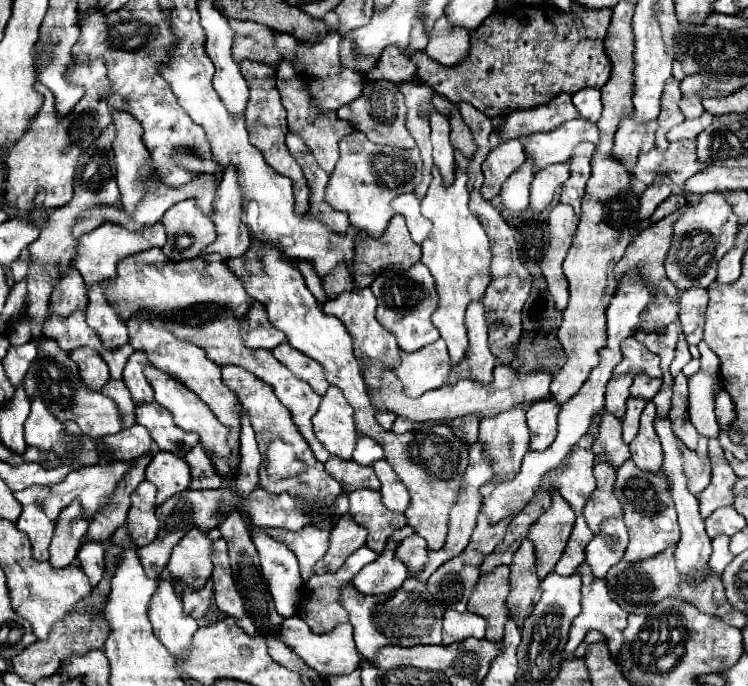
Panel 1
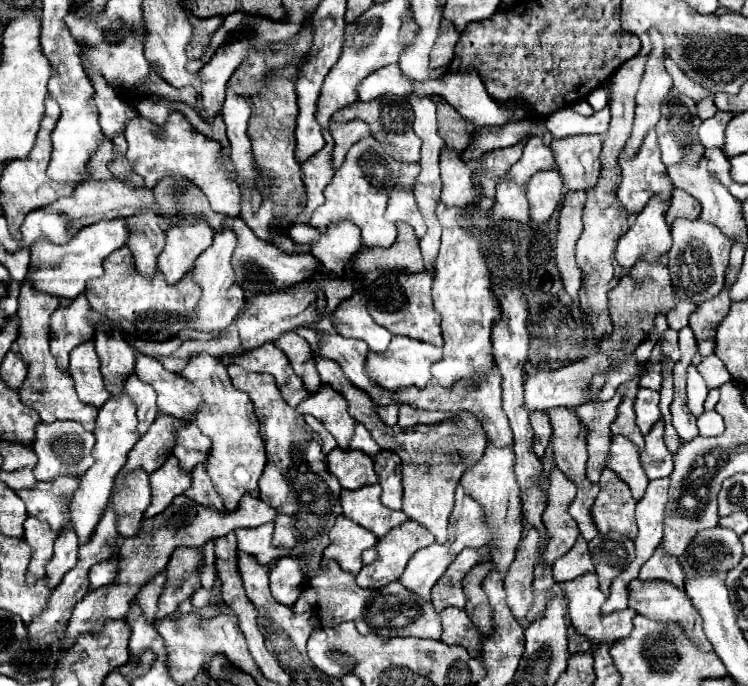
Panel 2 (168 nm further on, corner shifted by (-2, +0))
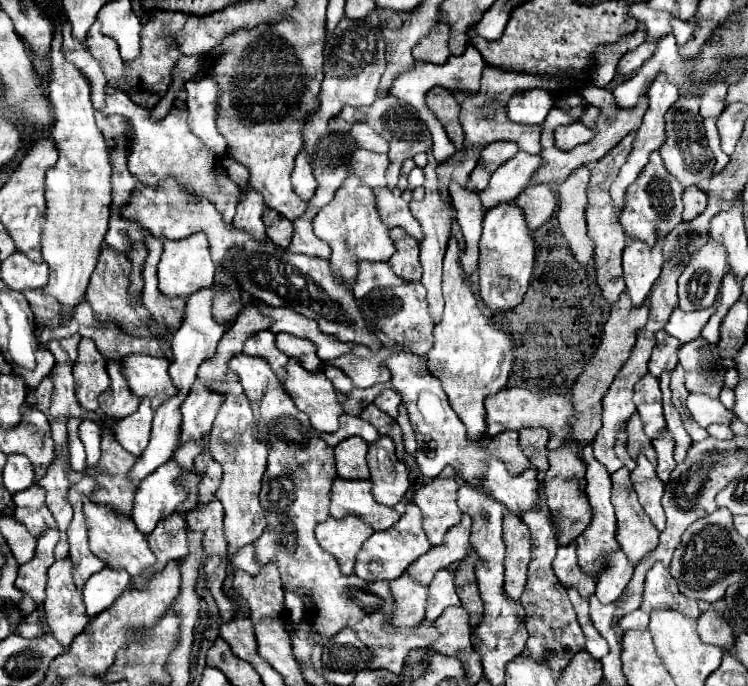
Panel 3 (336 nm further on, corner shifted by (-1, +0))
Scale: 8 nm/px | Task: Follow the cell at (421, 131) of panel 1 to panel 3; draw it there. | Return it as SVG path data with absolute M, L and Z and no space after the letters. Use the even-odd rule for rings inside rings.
M427 152L427 166L423 168L425 172L425 200L415 202L411 200L411 214L421 222L423 232L425 232L425 240L421 242L421 266L423 266L423 278L421 284L427 288L427 300L429 300L429 310L431 310L431 320L433 324L441 322L441 314L443 314L443 296L441 296L441 266L443 266L443 256L447 250L447 242L451 238L451 222L453 222L453 210L443 202L439 190L437 190L437 160L433 158L431 152Z

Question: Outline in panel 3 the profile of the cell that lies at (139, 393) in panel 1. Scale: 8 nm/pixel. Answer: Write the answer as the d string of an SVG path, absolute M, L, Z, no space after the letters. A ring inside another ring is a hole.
M141 400L139 410L127 418L121 418L115 422L115 438L127 452L133 456L139 456L147 442L149 442L149 432L151 432L151 420L153 420L153 410L147 400Z

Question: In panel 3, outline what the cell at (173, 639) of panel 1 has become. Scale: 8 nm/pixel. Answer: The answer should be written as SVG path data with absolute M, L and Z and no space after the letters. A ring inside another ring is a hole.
M83 496L81 502L83 502L85 520L87 520L91 552L97 558L101 558L103 562L107 562L109 568L123 568L123 570L127 570L133 576L133 586L135 588L143 588L147 584L149 576L141 578L141 572L155 564L155 556L153 556L153 552L147 546L147 538L137 530L137 526L131 520L131 516L127 516L127 514L123 516L123 512L117 512L109 504L95 504L87 496Z

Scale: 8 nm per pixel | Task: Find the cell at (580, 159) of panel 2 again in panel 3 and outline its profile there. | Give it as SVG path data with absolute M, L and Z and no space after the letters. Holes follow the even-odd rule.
M579 122L565 124L555 130L555 144L559 150L573 150L575 146L589 142L591 138L593 138L593 130Z

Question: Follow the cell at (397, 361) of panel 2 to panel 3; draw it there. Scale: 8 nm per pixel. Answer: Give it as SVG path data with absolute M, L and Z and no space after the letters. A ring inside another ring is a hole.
M355 346L349 354L339 356L339 360L323 362L325 366L337 366L343 370L357 388L369 388L377 382L389 382L391 374L387 372L383 360L389 356L389 350L383 348L377 354L369 352L367 346Z

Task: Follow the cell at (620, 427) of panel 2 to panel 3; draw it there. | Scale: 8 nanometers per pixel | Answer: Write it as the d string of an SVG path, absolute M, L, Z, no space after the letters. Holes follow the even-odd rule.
M639 414L631 416L627 422L627 434L629 434L629 442L627 442L627 452L637 458L639 454L645 454L653 464L657 464L657 454L653 450L651 438L643 432L643 422L639 418Z

